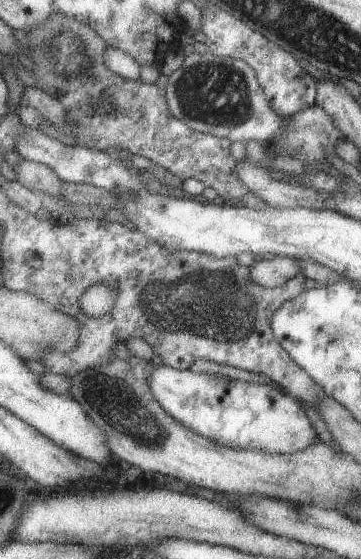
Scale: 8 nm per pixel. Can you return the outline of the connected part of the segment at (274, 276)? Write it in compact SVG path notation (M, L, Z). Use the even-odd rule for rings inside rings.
M283 255L271 261L257 261L253 267L249 267L249 277L253 279L253 283L265 289L277 289L299 273L303 273L299 261Z

